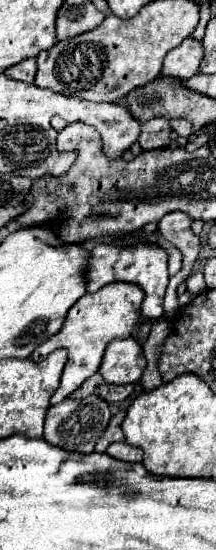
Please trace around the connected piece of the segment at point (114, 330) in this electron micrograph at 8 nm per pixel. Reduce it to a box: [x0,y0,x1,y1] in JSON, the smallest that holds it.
[31,282,145,406]

